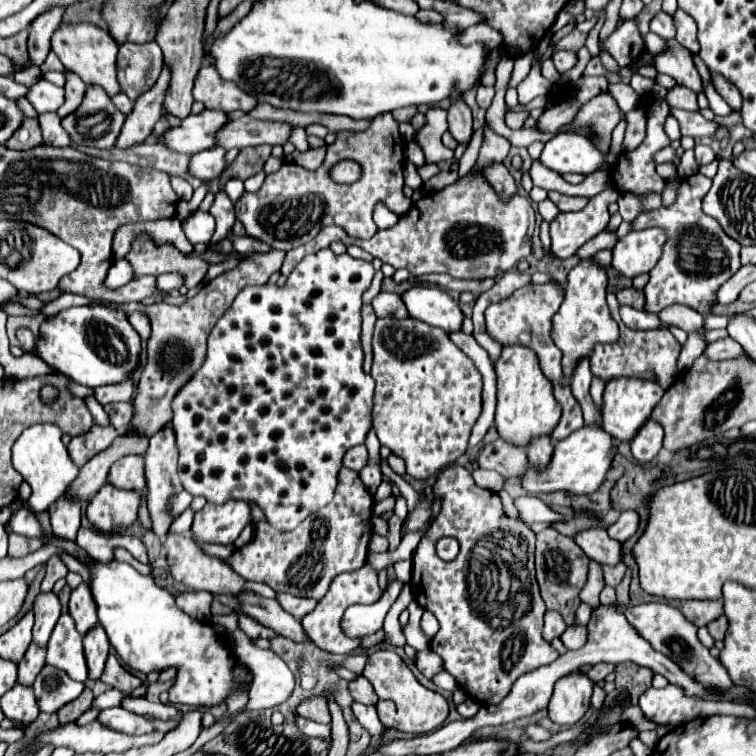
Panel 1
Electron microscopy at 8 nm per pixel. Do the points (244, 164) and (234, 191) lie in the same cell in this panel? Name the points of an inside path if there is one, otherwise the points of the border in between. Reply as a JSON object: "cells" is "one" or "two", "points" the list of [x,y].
{"cells":"two","points":[[224,190],[224,186],[225,183],[228,181],[228,178],[238,177],[239,179],[244,180]]}

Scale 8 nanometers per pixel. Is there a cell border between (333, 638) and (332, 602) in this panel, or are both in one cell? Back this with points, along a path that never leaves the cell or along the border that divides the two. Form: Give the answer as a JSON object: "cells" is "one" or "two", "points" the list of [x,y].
{"cells":"one","points":[[328,620]]}

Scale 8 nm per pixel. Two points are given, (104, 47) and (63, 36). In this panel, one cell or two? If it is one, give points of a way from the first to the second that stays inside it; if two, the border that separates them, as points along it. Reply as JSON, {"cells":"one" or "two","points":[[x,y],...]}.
{"cells":"one","points":[[84,47]]}

